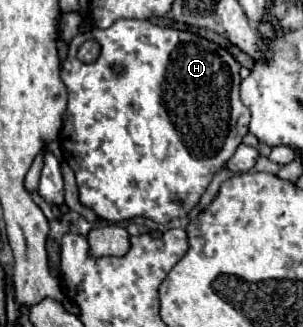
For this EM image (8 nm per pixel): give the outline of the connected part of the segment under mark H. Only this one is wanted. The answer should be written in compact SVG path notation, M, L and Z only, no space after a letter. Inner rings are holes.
M119 19L107 29L91 29L89 33L77 35L69 43L69 55L67 55L67 59L63 63L63 71L61 71L61 77L67 87L67 95L69 95L69 103L67 103L67 111L63 115L63 127L61 127L61 145L63 145L65 161L75 171L81 205L93 209L99 219L109 221L109 223L129 221L135 217L147 217L155 223L167 223L175 217L187 217L191 213L191 209L199 203L199 199L201 199L203 191L207 189L207 185L211 183L213 175L221 167L225 167L225 163L233 157L235 149L239 147L243 135L249 131L251 113L239 99L239 85L241 85L239 69L241 69L241 65L231 57L231 53L227 49L215 45L213 41L207 41L191 31L161 27L147 19ZM87 39L97 39L101 43L101 57L89 65L81 63L77 59L77 49ZM115 61L121 61L121 73L115 71Z

